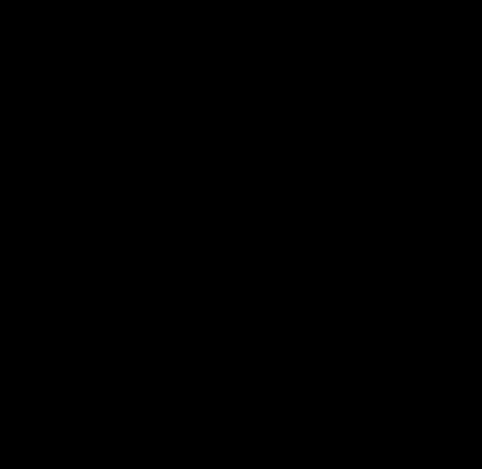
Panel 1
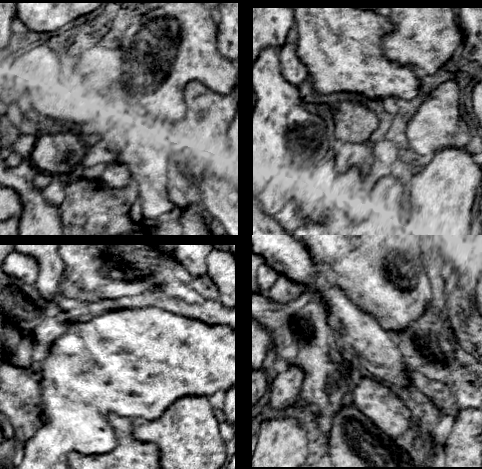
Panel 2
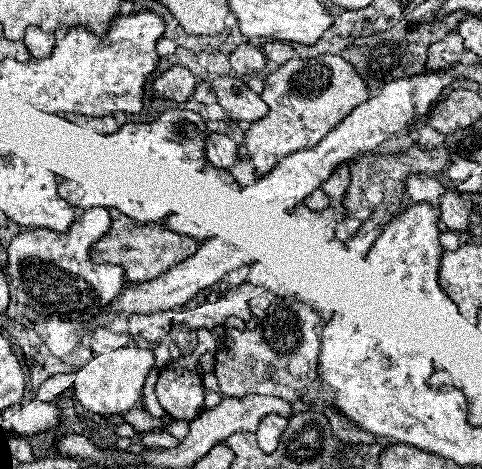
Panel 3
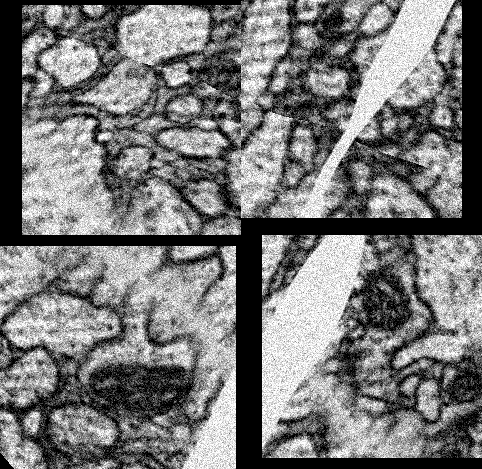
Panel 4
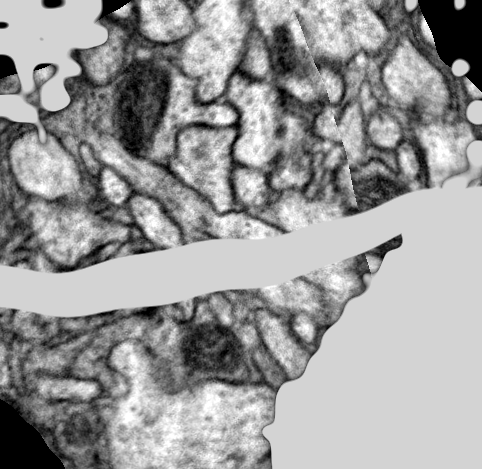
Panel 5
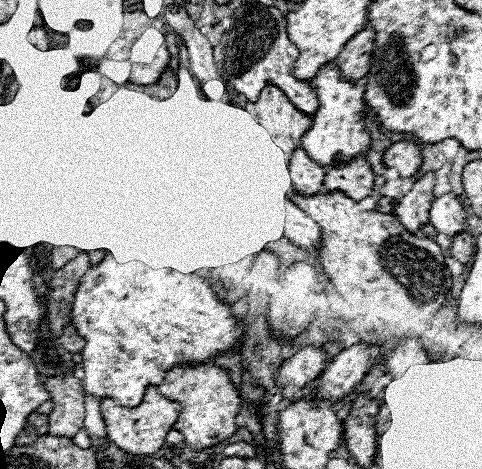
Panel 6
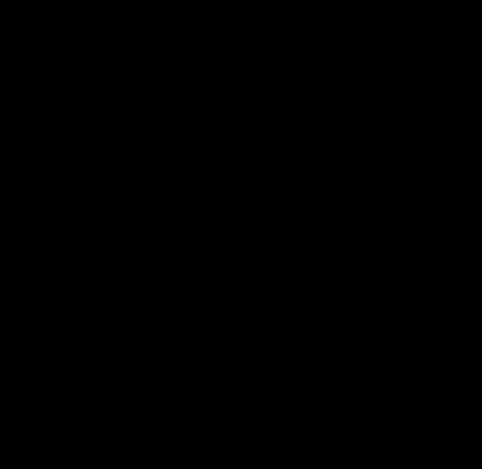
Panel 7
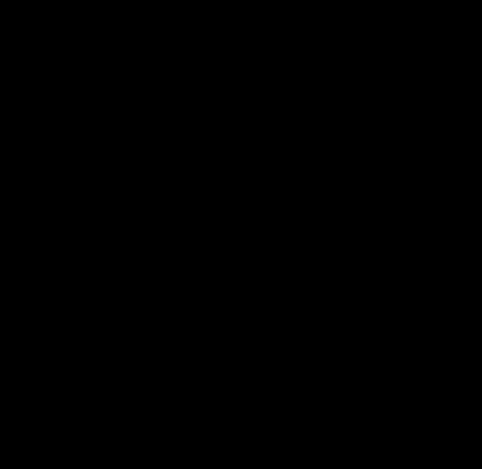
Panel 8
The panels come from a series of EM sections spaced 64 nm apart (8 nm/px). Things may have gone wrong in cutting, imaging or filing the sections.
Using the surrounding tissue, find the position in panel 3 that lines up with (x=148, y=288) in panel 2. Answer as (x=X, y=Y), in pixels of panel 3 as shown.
(x=308, y=329)

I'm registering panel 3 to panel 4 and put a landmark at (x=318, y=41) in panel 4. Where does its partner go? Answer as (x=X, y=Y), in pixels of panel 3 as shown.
(x=436, y=152)

